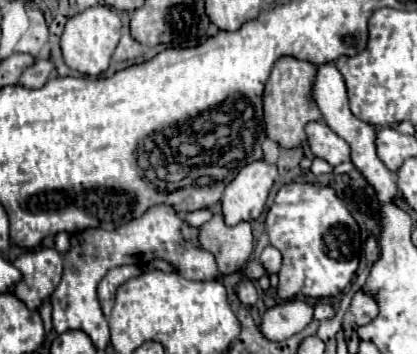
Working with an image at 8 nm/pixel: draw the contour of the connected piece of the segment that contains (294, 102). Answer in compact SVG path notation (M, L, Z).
M281 57L271 77L265 85L265 125L267 125L267 137L277 141L281 147L293 149L301 147L307 141L305 125L309 121L321 121L323 115L313 99L313 83L315 83L315 65L309 61L299 61L295 57Z

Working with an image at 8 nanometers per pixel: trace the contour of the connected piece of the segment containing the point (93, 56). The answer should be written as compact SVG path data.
M89 7L83 13L77 13L75 17L71 17L65 25L65 31L61 35L61 51L63 51L63 59L67 63L69 69L75 69L83 75L91 75L97 77L101 75L111 61L111 55L119 43L121 37L121 19L119 15L109 9L109 7Z

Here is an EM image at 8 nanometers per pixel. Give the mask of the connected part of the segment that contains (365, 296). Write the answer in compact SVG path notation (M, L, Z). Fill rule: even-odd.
M359 289L355 295L353 295L353 301L351 301L351 313L355 317L355 323L357 325L367 325L369 321L373 321L379 313L379 305L375 301L373 295L369 295L367 291Z

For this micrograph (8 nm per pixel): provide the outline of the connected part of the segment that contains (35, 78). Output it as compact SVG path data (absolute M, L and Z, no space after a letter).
M47 57L47 59L39 59L35 61L29 69L25 69L25 73L21 75L21 85L25 87L41 87L45 85L45 81L49 79L49 73L53 69L53 61Z

